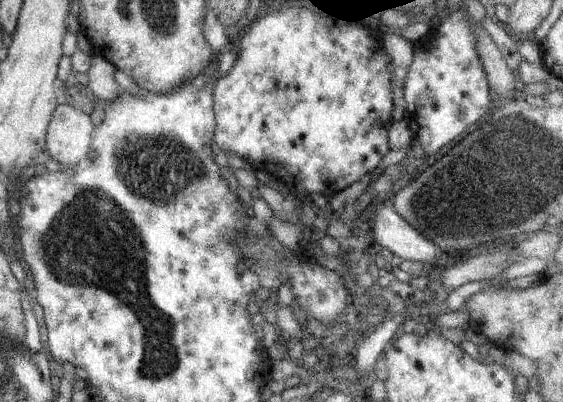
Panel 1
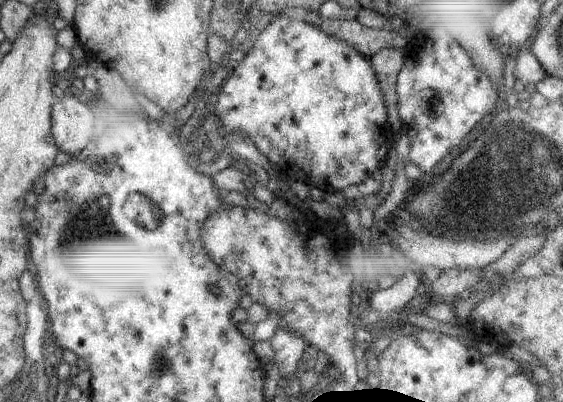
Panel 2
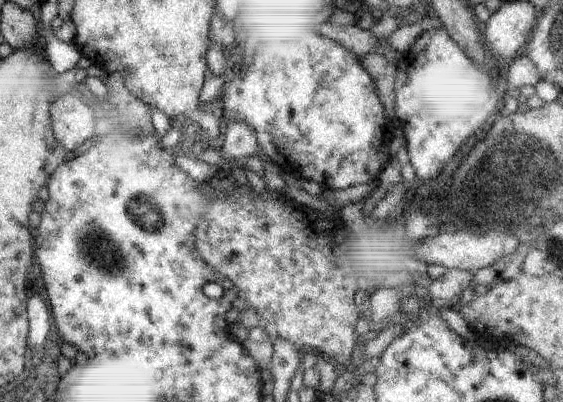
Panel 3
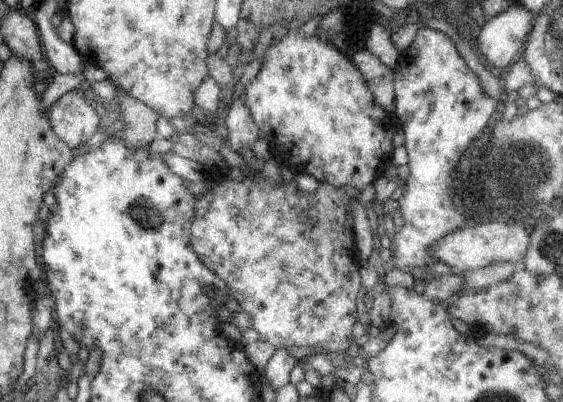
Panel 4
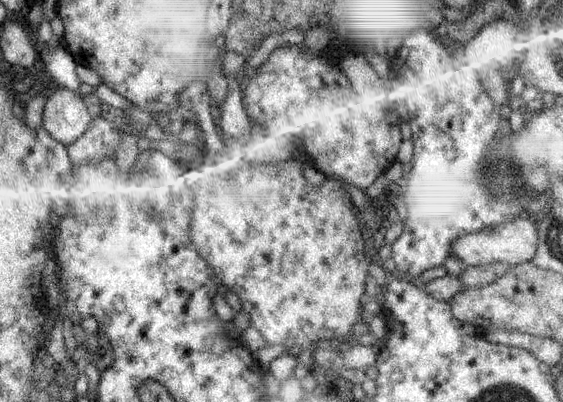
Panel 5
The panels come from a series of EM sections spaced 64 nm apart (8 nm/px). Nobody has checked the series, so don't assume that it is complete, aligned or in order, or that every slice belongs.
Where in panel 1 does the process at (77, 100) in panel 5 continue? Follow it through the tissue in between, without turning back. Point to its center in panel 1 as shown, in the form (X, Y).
(70, 131)

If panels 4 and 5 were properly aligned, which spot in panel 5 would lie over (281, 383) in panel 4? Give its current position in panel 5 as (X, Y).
(288, 381)

